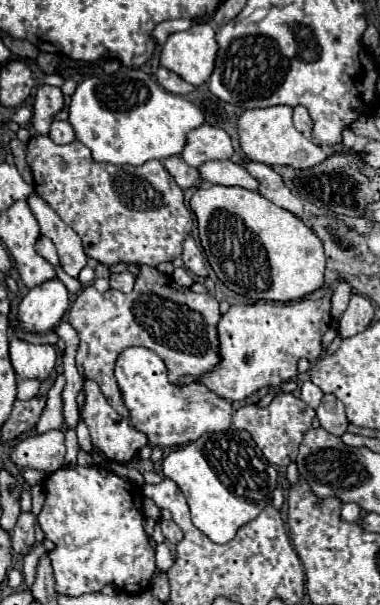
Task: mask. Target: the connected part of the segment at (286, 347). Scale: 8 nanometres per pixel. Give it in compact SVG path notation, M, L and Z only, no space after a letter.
M333 287L319 299L231 305L217 325L221 363L199 381L227 401L243 401L263 387L293 379L299 359L315 363L323 355L321 337L331 323L331 295Z

